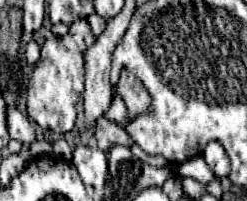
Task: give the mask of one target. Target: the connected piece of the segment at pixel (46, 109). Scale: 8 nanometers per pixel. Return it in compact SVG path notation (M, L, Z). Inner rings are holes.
M85 18L69 26L69 34L61 38L49 36L41 48L41 58L37 60L27 88L27 114L41 128L49 128L55 134L65 134L72 130L77 118L76 106L82 97L84 80L83 52L93 44L93 32Z

